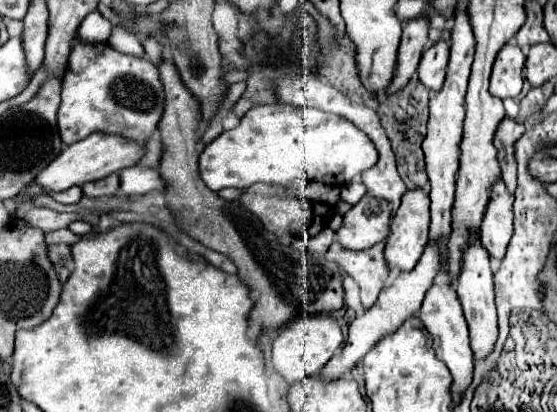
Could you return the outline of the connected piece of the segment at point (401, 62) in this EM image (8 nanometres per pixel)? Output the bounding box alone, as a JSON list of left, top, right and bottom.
[388,16,430,94]

